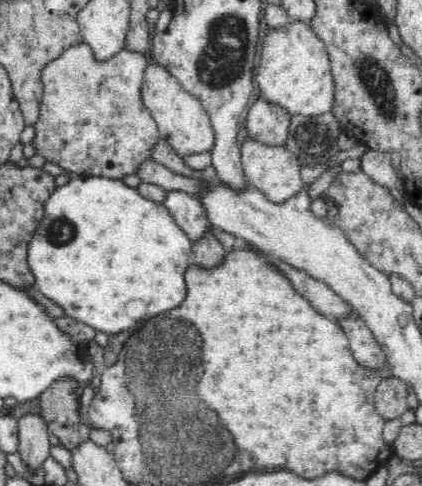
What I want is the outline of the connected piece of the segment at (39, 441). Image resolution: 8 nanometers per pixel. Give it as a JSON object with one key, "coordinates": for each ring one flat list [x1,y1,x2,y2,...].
{"coordinates":[[25,414,18,421,17,453,25,461,25,465,32,470,39,470,46,458,50,457,48,423,44,422,37,414]]}

